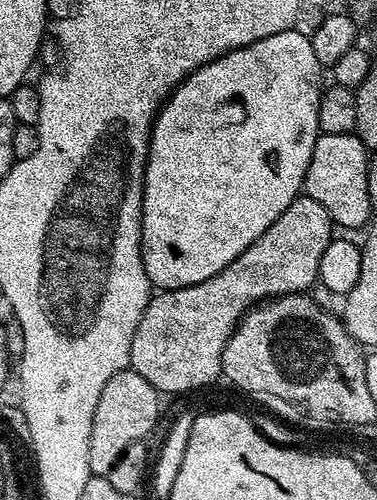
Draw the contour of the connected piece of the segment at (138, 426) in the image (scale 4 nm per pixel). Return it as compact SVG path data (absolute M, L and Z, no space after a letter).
M131 368L119 371L107 379L95 407L95 419L91 419L91 452L87 454L89 472L94 477L108 477L111 467L131 447L131 443L145 441L148 433L157 425L161 413L161 401L157 389Z

